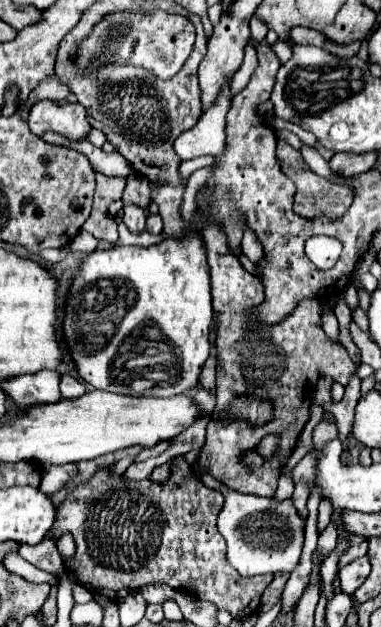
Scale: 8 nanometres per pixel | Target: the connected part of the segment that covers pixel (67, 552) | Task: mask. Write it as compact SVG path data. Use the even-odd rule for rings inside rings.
M62 534L60 538L58 538L58 552L62 554L62 558L66 558L66 560L70 560L70 558L74 558L74 552L76 552L76 544L74 544L74 538L72 538L72 534Z

